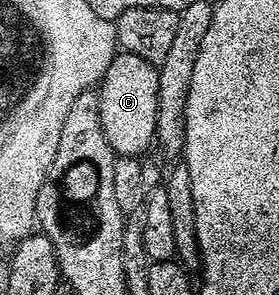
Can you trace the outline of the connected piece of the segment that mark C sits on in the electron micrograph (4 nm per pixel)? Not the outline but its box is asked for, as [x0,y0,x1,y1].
[98,52,159,156]

